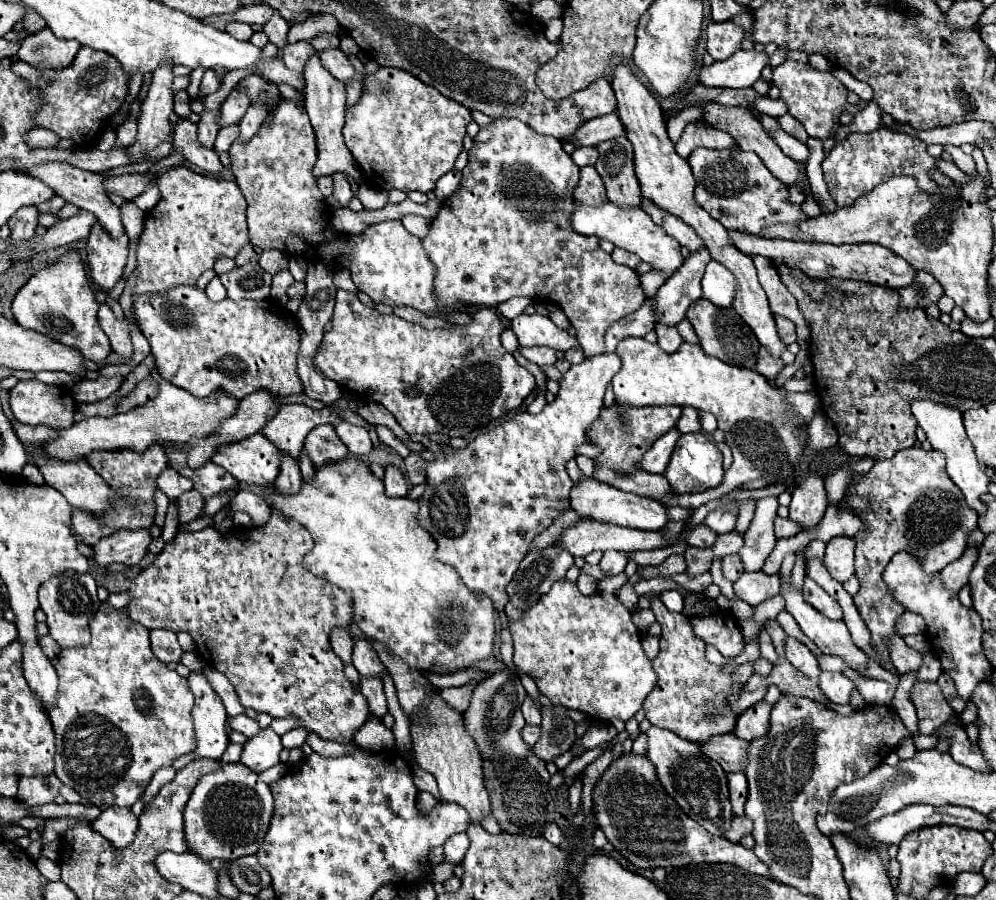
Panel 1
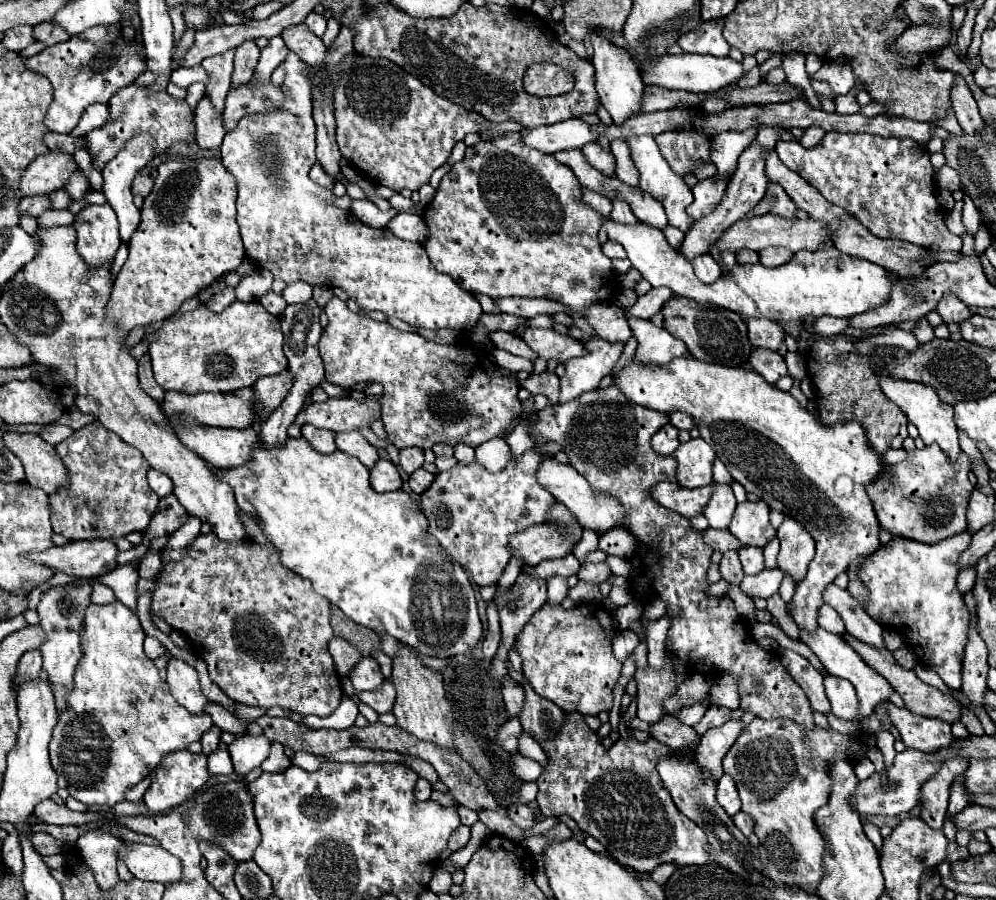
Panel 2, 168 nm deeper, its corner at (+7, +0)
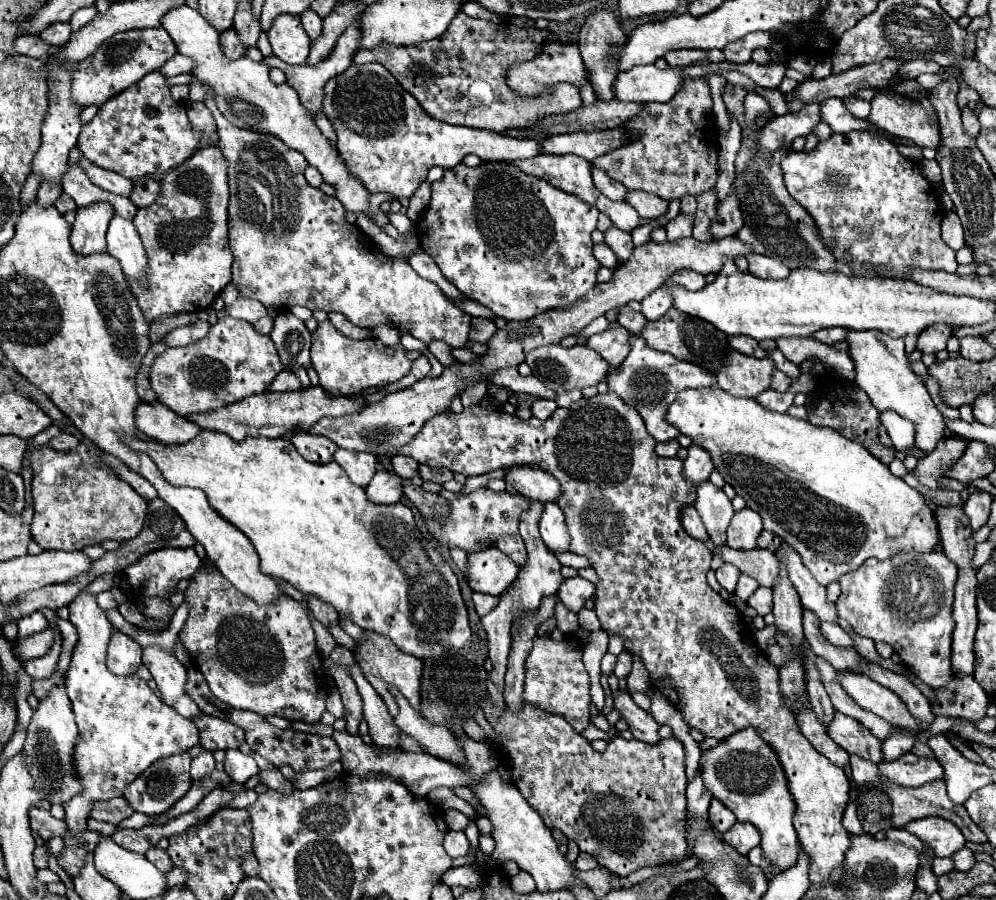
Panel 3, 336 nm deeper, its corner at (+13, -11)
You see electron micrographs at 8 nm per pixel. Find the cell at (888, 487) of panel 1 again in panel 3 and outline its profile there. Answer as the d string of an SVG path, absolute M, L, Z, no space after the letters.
M948 436L942 438L936 448L918 462L916 466L916 478L920 484L924 484L930 490L940 488L938 480L944 478L944 470L948 470L956 460L964 454L966 450L966 440L960 436Z

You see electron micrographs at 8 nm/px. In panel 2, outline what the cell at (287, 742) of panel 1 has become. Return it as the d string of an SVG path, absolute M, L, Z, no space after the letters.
M274 741L270 749L270 757L262 763L261 769L263 772L276 773L287 769L291 764L291 759L284 755L284 747Z

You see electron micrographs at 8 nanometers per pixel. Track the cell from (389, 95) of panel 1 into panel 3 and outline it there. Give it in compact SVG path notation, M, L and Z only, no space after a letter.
M352 64L346 72L338 74L336 78L330 78L324 86L324 100L322 100L322 112L332 122L336 130L336 148L340 156L344 158L348 170L352 176L358 176L358 180L364 182L364 186L374 192L386 192L394 198L410 198L416 188L426 180L426 174L432 166L440 168L452 168L462 162L466 154L476 154L484 162L490 160L526 160L538 154L538 142L534 138L530 140L516 140L508 138L496 132L486 132L478 128L464 128L464 126L452 126L452 124L440 124L438 120L432 120L418 104L416 100L404 92L404 88L398 84L398 80L388 74L388 70L382 64Z

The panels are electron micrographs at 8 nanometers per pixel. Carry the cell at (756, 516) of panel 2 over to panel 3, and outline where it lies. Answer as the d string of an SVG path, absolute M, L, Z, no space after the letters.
M744 508L734 514L728 526L726 544L736 550L752 550L756 548L756 538L760 532L762 532L762 518L754 510Z

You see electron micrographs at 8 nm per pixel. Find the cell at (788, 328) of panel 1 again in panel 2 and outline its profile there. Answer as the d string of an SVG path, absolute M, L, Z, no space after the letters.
M748 319L748 337L754 347L764 347L770 351L778 351L784 343L786 333L776 321L770 319Z

